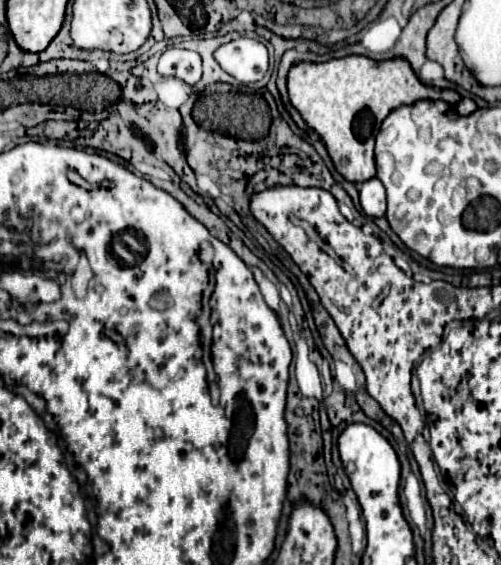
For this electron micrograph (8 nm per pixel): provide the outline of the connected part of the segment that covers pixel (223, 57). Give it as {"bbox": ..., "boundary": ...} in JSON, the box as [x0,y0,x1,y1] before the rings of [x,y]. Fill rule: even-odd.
{"bbox":[215,37,268,85],"boundary":[[[238,37],[221,45],[215,59],[224,71],[244,85],[260,81],[268,71],[268,49],[252,37]]]}

